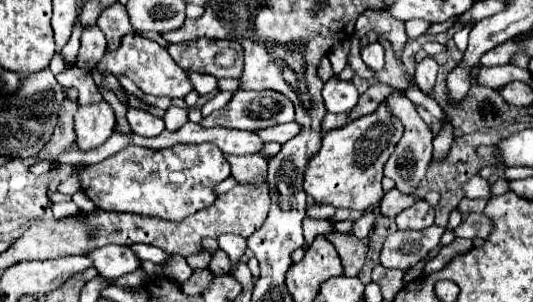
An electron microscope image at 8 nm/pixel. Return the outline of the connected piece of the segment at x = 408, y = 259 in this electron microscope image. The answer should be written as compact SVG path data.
M431 225L431 227L421 229L421 231L397 229L395 233L387 235L383 249L381 249L381 255L379 255L379 263L387 269L409 271L431 249L435 249L439 245L443 231L445 229L439 225Z

